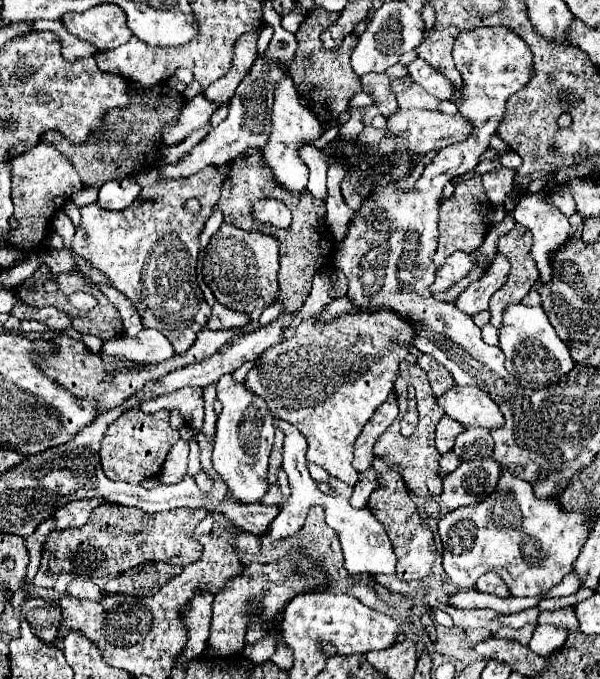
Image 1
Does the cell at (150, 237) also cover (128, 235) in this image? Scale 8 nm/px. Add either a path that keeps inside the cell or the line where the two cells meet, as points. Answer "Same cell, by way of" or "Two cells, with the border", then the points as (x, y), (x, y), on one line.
Same cell, by way of (135, 235)

